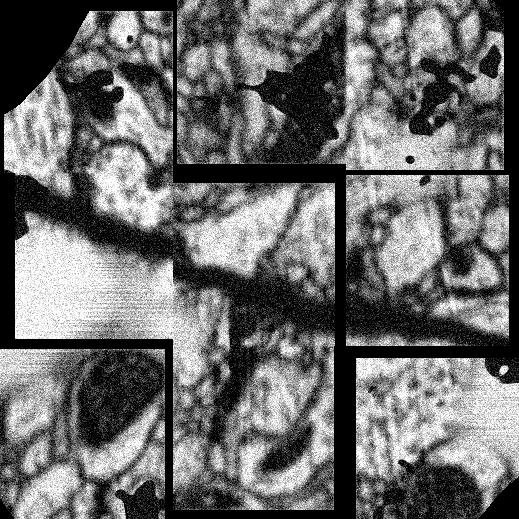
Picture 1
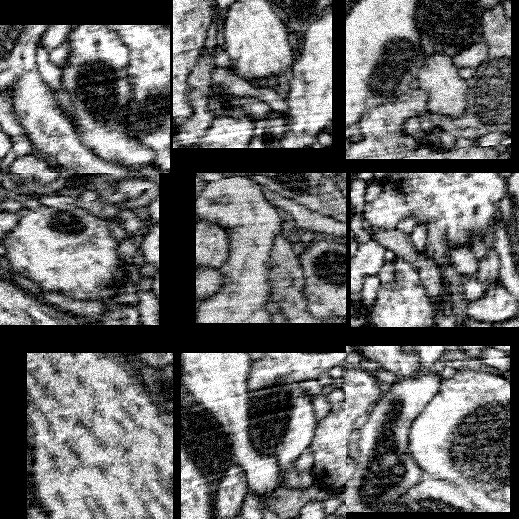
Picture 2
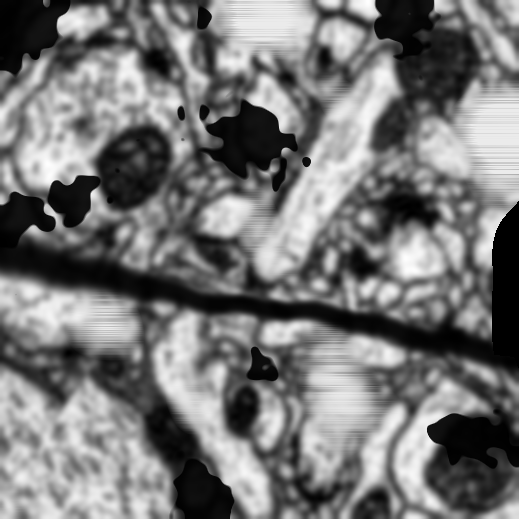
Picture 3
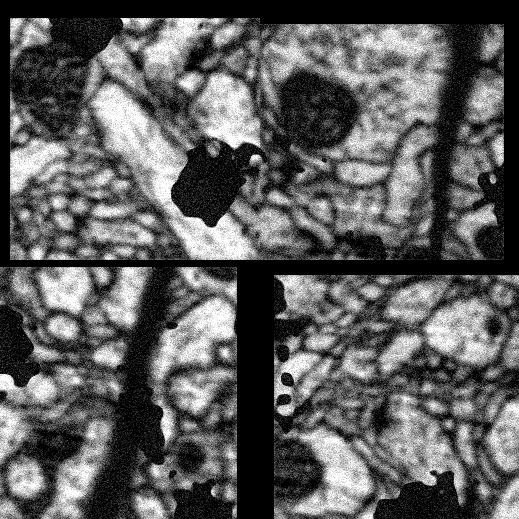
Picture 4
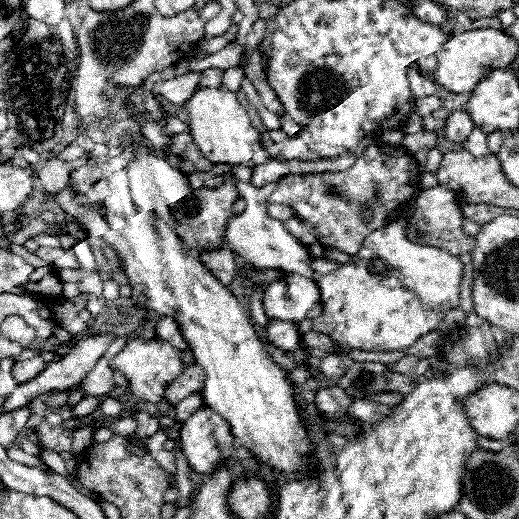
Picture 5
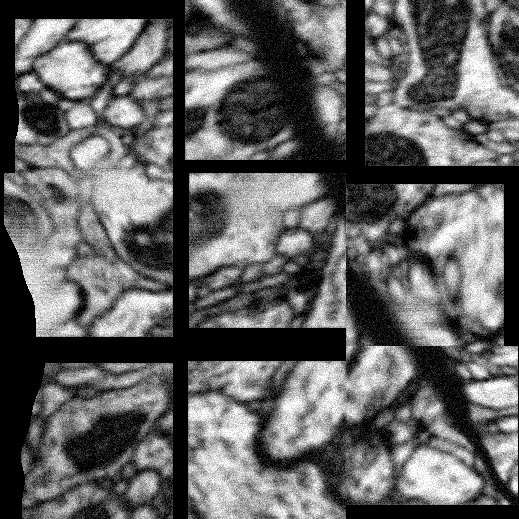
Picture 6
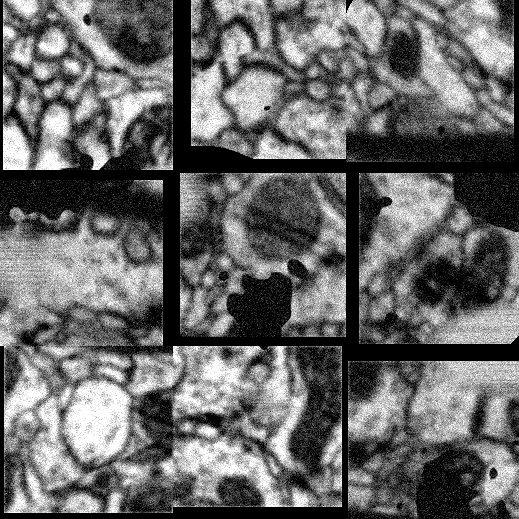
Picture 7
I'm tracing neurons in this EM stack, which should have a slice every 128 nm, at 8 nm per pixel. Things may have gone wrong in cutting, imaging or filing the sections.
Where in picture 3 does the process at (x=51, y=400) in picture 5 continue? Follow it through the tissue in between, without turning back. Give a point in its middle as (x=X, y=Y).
(x=365, y=346)

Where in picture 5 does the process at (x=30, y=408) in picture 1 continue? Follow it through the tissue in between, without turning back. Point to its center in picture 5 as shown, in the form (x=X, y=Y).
(x=250, y=500)

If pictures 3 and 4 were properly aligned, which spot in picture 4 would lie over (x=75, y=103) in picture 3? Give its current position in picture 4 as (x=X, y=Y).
(x=384, y=56)

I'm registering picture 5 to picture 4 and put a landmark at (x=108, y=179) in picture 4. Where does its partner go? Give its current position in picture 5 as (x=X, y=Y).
(x=95, y=178)

